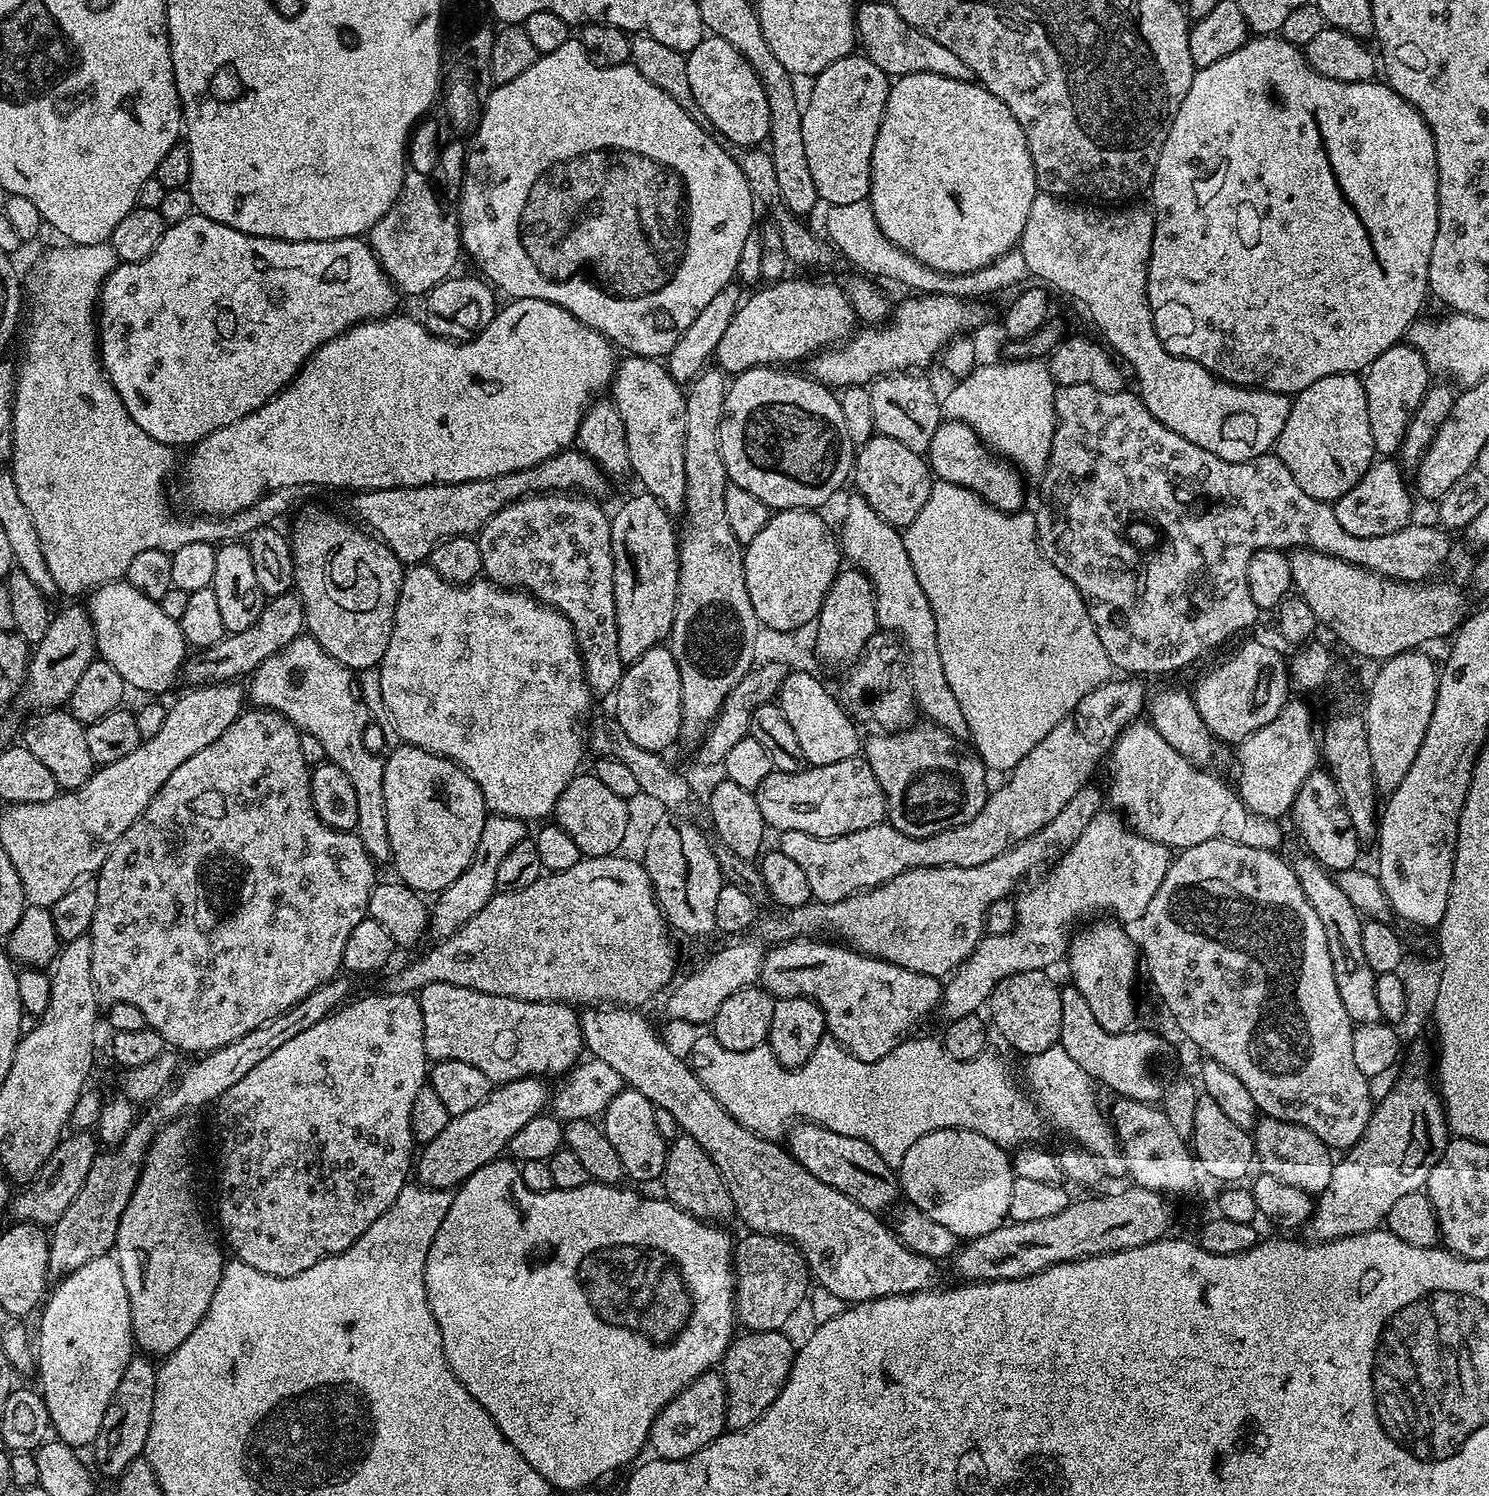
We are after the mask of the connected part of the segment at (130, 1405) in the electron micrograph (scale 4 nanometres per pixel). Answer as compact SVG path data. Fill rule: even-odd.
M133 1355L131 1362L122 1370L122 1382L106 1406L106 1415L102 1417L102 1430L94 1445L96 1464L104 1476L119 1478L130 1466L130 1462L144 1455L146 1438L150 1434L150 1418L154 1418L154 1386L156 1385L157 1365L147 1355Z

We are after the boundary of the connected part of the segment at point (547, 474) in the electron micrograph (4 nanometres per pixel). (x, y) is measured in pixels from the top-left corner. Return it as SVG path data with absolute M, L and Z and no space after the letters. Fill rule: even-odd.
M565 450L535 467L489 480L461 484L423 484L417 488L360 490L353 495L356 497L352 500L351 515L365 529L371 530L383 540L401 564L411 566L427 561L428 555L440 540L479 533L487 520L498 514L498 510L523 496L532 495L534 490L575 490L580 494L597 494L603 490L604 483L604 473L590 457L579 450Z

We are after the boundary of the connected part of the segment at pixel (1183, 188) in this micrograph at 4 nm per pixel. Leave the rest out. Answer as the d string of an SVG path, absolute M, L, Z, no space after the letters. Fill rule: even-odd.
M1264 34L1259 38L1249 39L1234 54L1226 54L1226 58L1218 58L1218 62L1210 62L1210 66L1197 68L1196 77L1190 82L1190 90L1186 90L1186 98L1182 98L1182 106L1178 106L1178 114L1174 114L1174 122L1166 134L1166 142L1162 146L1162 154L1158 154L1158 166L1152 175L1150 193L1152 192L1151 211L1156 217L1152 249L1148 263L1148 305L1152 311L1152 321L1156 337L1162 346L1175 356L1198 362L1206 366L1220 380L1231 384L1239 384L1242 388L1259 388L1265 392L1283 392L1295 394L1306 390L1306 386L1314 386L1318 378L1330 378L1330 374L1346 374L1347 372L1363 373L1372 365L1374 358L1390 346L1401 343L1407 337L1412 323L1421 315L1424 299L1429 299L1428 275L1430 274L1430 254L1434 250L1434 238L1438 234L1438 158L1434 150L1434 138L1430 126L1422 118L1422 114L1406 98L1402 98L1379 82L1338 82L1334 78L1326 78L1318 74L1308 65L1307 58L1297 45L1286 42L1276 34Z

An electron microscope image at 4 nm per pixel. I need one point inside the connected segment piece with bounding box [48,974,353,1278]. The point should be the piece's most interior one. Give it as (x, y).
(89, 1229)

